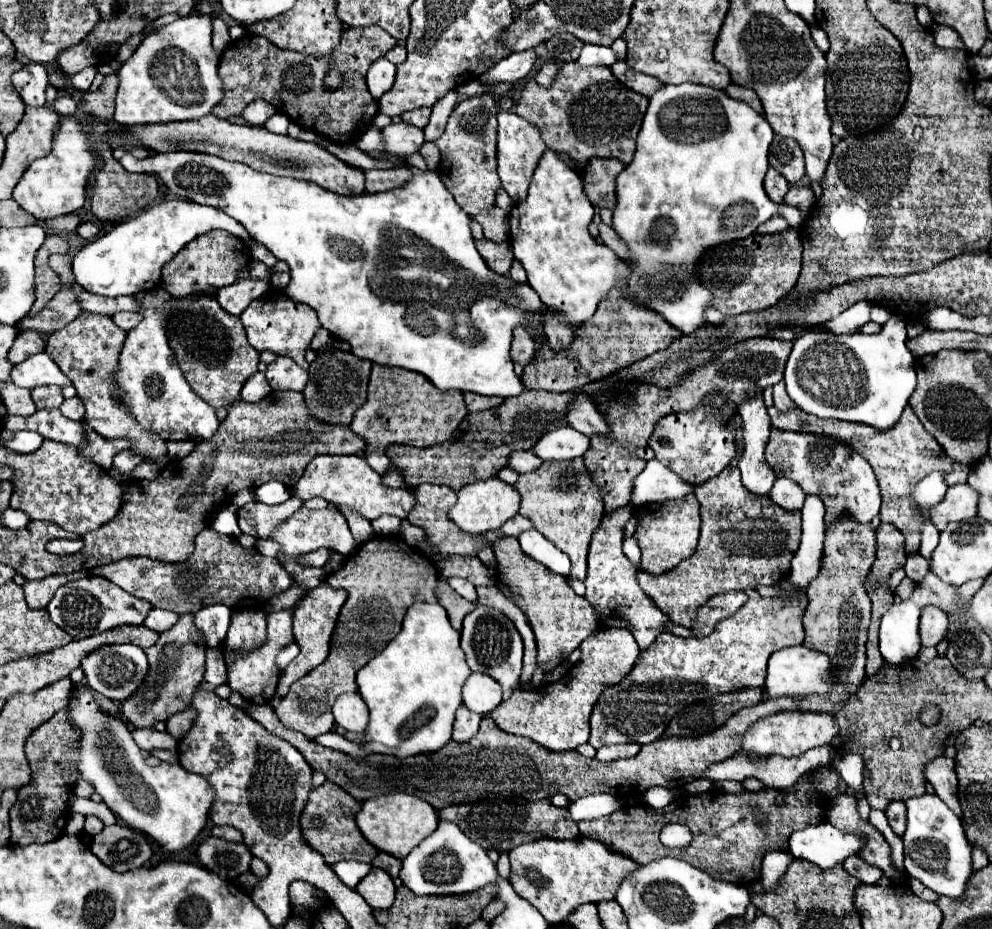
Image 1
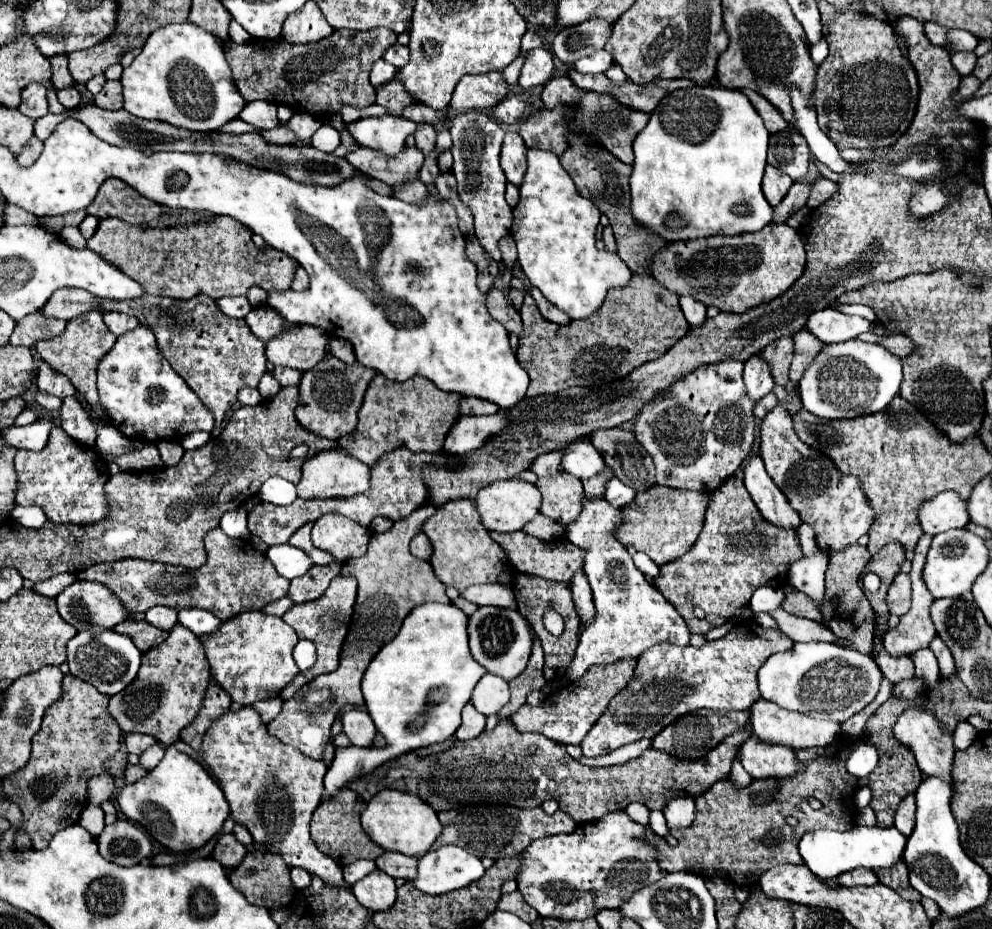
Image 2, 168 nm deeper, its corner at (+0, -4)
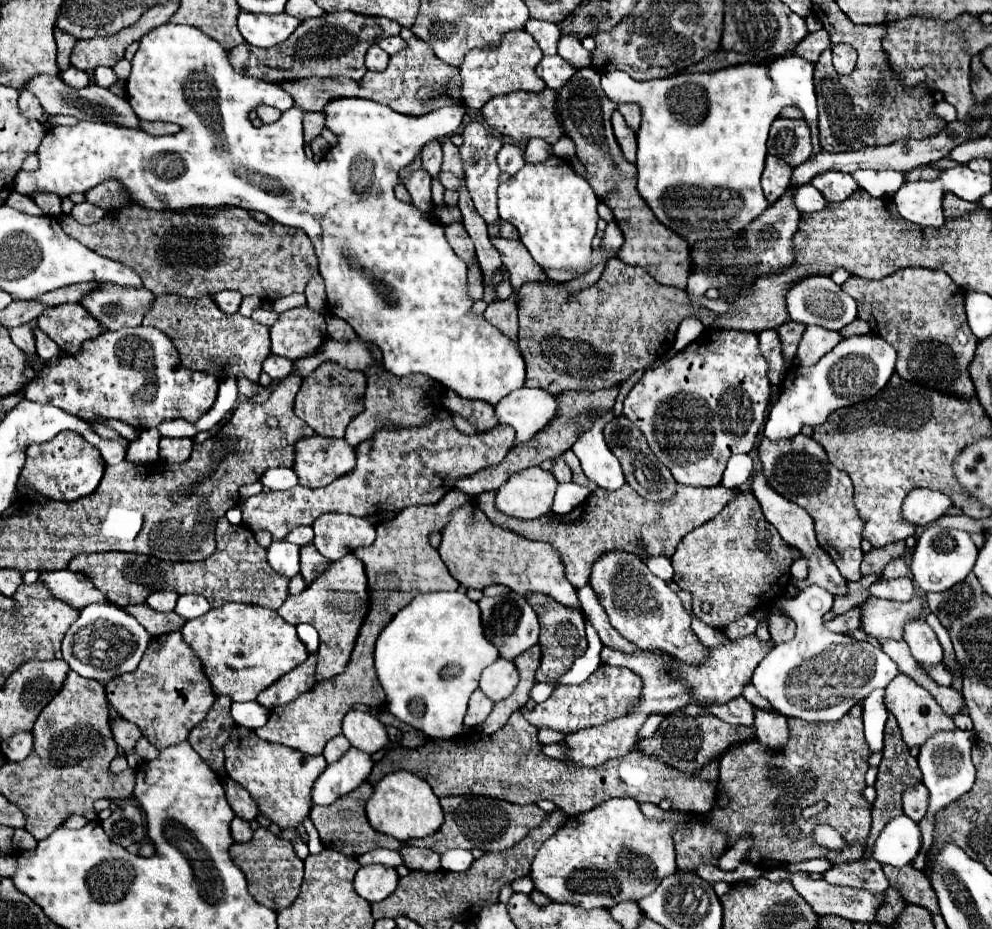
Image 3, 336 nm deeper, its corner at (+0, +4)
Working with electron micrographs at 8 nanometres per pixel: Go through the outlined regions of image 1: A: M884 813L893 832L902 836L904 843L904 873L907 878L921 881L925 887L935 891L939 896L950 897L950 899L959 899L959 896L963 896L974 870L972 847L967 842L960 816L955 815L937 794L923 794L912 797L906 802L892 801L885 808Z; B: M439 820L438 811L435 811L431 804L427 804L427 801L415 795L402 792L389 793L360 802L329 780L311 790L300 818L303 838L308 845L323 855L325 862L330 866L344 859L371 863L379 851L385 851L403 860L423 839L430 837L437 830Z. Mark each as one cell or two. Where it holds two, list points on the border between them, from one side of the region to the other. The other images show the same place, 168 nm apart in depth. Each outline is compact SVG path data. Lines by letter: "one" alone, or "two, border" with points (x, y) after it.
A: two, border (906, 802), (906, 826), (904, 833), (901, 835)
B: two, border (362, 802), (356, 812), (355, 821), (362, 835), (378, 851)

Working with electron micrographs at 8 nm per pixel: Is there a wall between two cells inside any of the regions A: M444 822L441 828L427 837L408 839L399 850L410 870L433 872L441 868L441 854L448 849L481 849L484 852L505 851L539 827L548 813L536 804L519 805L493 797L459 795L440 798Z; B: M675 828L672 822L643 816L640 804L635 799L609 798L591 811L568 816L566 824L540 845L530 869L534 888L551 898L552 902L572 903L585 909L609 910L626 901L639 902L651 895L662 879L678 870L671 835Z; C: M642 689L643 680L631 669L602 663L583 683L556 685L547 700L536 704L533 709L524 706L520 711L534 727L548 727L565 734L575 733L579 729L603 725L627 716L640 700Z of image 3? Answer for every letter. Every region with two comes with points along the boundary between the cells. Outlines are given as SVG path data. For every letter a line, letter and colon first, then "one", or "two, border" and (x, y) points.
A: two, border (404, 844), (434, 849), (440, 854)
B: one
C: one

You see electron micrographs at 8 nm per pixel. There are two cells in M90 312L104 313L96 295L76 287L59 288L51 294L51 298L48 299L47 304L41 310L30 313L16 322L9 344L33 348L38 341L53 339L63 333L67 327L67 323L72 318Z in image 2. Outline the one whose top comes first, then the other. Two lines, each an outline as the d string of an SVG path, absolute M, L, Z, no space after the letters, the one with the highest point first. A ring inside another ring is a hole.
M63 287L55 290L41 311L47 317L56 317L56 319L64 319L68 322L84 313L104 313L96 295L76 287Z
M41 310L30 313L16 322L9 344L33 348L38 341L53 339L63 333L67 320L47 317Z

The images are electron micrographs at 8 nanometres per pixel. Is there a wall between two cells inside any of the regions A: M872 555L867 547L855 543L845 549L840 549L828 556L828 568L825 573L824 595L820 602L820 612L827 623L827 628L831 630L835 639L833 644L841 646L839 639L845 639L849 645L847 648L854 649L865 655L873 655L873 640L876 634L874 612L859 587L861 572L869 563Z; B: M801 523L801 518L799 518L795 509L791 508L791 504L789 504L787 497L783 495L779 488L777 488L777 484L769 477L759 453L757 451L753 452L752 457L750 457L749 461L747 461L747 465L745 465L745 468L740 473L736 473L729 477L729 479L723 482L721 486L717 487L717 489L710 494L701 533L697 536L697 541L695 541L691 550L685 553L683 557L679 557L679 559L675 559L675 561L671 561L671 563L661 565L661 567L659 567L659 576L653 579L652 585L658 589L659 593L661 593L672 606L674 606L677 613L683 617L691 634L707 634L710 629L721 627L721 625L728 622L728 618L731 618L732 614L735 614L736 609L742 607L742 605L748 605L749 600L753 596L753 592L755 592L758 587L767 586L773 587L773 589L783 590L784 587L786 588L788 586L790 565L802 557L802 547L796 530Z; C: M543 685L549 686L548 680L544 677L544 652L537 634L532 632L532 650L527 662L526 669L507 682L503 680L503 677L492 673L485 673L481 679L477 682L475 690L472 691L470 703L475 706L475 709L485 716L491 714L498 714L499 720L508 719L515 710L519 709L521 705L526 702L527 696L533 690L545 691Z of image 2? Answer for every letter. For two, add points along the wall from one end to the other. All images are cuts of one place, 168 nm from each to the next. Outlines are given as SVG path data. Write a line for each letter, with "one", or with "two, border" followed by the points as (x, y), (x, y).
A: one
B: two, border (740, 472), (746, 491), (759, 512), (769, 522), (795, 530)
C: two, border (509, 682), (508, 700), (498, 713)

